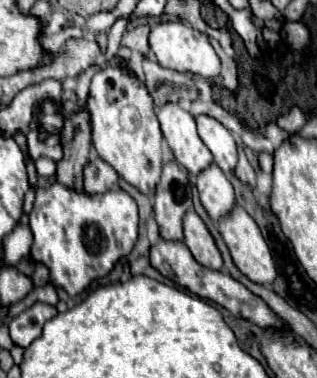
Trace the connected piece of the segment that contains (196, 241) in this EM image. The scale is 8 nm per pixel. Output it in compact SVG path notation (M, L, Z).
M188 211L188 215L184 215L182 229L184 229L184 243L200 265L208 269L216 269L216 271L224 269L220 251L216 249L212 235L208 233L206 225L194 211Z

